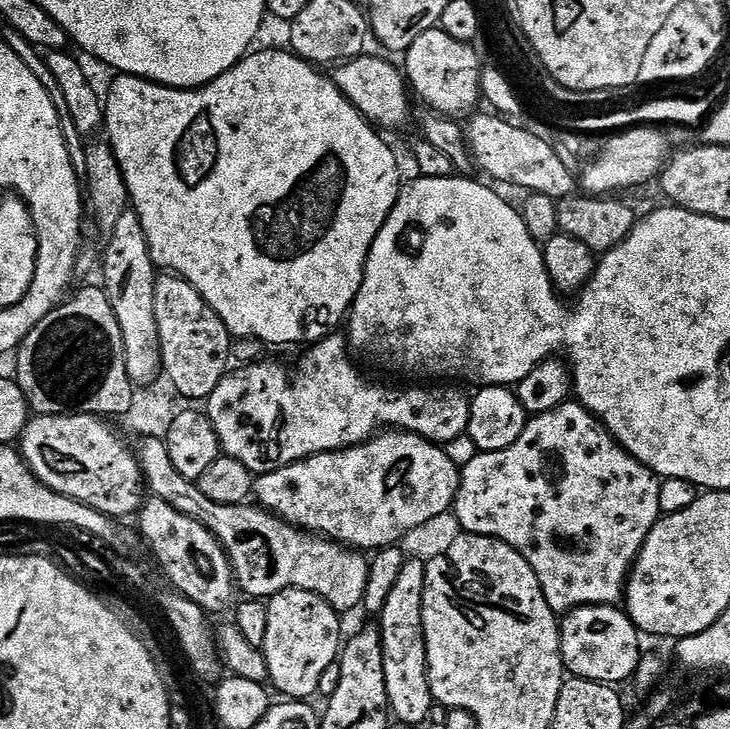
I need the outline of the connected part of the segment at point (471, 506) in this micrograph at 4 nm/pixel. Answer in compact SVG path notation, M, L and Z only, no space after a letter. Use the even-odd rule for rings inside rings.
M565 402L559 404L554 410L535 413L529 419L528 425L522 430L518 442L506 446L506 450L498 450L497 452L477 451L475 455L476 457L468 465L466 463L463 465L460 474L460 489L456 495L454 505L454 517L456 516L457 522L464 527L461 529L470 536L489 536L495 540L506 542L506 546L510 546L515 552L522 554L522 558L526 558L526 562L530 562L530 570L534 570L534 574L542 586L542 594L546 598L546 602L552 607L552 611L557 614L572 612L576 608L590 606L591 604L619 605L626 596L626 585L632 570L632 564L642 550L650 530L662 515L658 506L660 480L656 473L651 472L645 464L634 459L610 435L608 429L604 427L604 423L579 402ZM551 460L557 460L560 463L560 480L555 480L551 476L552 468L548 465Z

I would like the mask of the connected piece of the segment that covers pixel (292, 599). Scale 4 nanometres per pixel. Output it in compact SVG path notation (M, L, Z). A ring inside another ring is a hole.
M286 589L268 601L266 638L262 649L269 668L268 684L288 700L307 701L318 693L318 682L326 666L337 663L342 647L341 613L310 590Z

